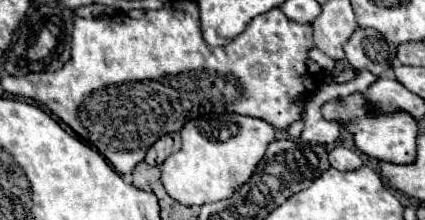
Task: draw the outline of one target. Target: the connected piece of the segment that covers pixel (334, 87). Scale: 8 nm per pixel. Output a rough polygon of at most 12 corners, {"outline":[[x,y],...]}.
{"outline":[[361,71],[355,81],[325,83],[305,103],[305,143],[331,145],[339,125],[325,121],[323,103],[365,91],[377,75]]}

